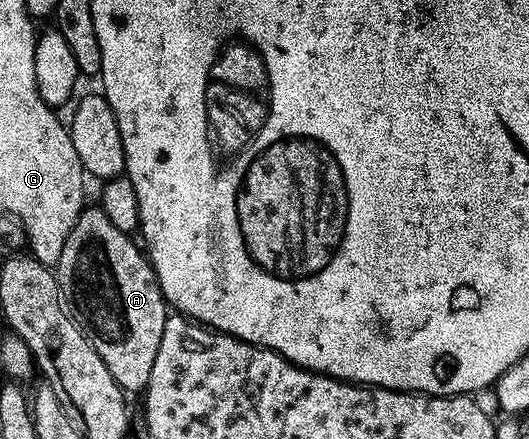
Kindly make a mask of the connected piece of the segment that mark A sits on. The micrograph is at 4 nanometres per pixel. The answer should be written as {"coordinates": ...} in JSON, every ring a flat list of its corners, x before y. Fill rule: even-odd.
{"coordinates":[[90,206,71,229,55,274,62,296,83,324,95,353,103,357,111,377,122,391,141,393,149,383,159,341,163,341,167,304,146,252,129,239,132,238,126,232,111,225,100,206]]}

